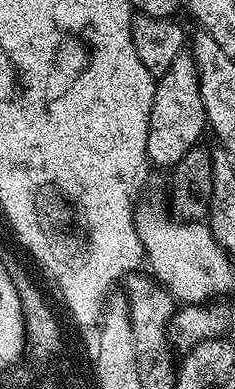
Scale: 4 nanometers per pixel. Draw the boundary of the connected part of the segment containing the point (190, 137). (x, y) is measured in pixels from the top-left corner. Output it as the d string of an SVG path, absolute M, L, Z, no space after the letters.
M182 57L171 65L171 69L167 69L167 73L160 75L156 84L153 111L149 115L147 159L150 164L162 163L169 169L200 140L197 138L201 135L202 127L199 113L203 112L201 76L198 75L197 65L192 58Z

